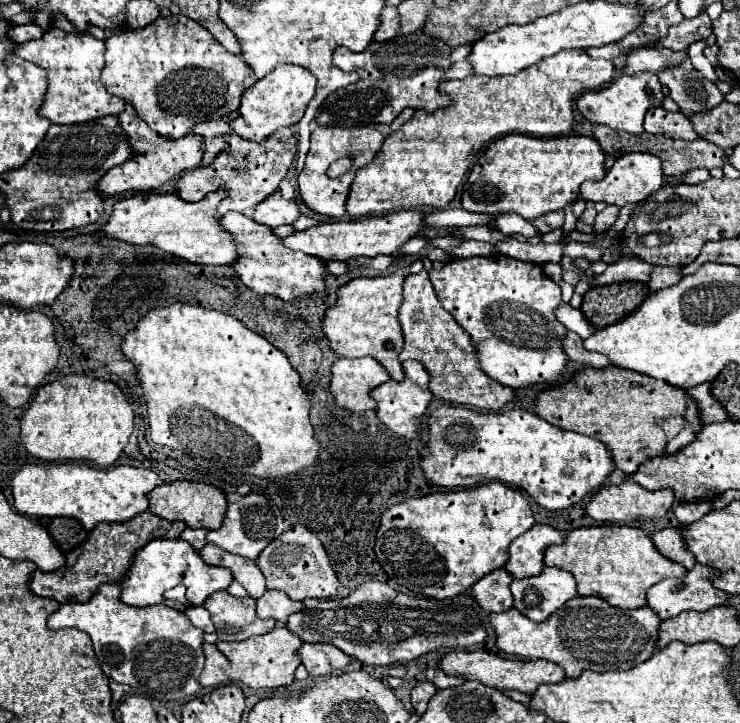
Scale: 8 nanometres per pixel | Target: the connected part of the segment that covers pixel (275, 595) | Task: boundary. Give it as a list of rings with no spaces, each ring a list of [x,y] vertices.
[[[266,590],[264,596],[256,600],[258,604],[258,616],[260,618],[274,618],[278,622],[286,622],[286,618],[294,612],[304,610],[304,604],[288,598],[280,590]]]

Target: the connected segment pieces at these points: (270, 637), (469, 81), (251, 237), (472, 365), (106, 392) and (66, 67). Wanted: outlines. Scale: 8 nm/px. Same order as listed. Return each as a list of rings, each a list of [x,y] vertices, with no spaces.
[[[274,628],[268,634],[262,636],[252,636],[246,642],[232,642],[232,656],[226,656],[222,648],[216,644],[206,644],[204,642],[204,670],[198,678],[200,686],[212,688],[212,686],[222,686],[222,680],[234,680],[242,682],[250,688],[278,688],[278,686],[288,686],[294,682],[294,672],[300,666],[298,658],[298,648],[302,646],[302,640],[292,634],[286,628]]]
[[[564,50],[550,58],[540,60],[538,64],[520,70],[514,76],[468,76],[462,80],[446,80],[440,84],[440,90],[452,98],[452,104],[444,110],[436,110],[428,114],[424,110],[414,112],[412,120],[406,122],[398,132],[392,132],[376,158],[360,168],[350,184],[350,194],[346,200],[346,214],[350,218],[370,218],[370,216],[384,216],[386,212],[396,210],[410,210],[416,206],[432,206],[432,208],[446,208],[448,202],[454,198],[456,188],[464,174],[474,166],[486,149],[486,144],[496,140],[498,136],[506,136],[512,132],[530,134],[540,138],[564,136],[570,132],[572,120],[572,102],[588,92],[596,90],[598,86],[612,80],[614,64],[610,60],[594,60],[584,50]]]
[[[226,212],[220,218],[222,228],[232,236],[236,242],[236,262],[234,272],[242,280],[246,288],[250,288],[256,294],[272,294],[282,300],[294,300],[296,296],[308,296],[312,292],[324,292],[324,272],[326,266],[322,260],[312,258],[308,254],[300,254],[296,250],[290,250],[282,244],[278,236],[272,234],[268,226],[260,226],[252,218],[240,214],[240,212]]]
[[[422,270],[418,274],[408,274],[404,280],[404,300],[400,304],[398,310],[398,320],[404,332],[404,350],[400,352],[400,360],[418,360],[430,374],[430,390],[436,398],[442,398],[444,402],[452,402],[452,404],[462,404],[462,406],[470,406],[476,410],[500,410],[506,402],[510,402],[514,398],[514,390],[508,386],[498,384],[496,380],[488,378],[480,368],[478,368],[478,360],[476,360],[476,350],[472,340],[468,338],[466,330],[462,326],[458,326],[458,322],[452,318],[452,314],[448,314],[442,306],[440,300],[436,298],[436,292],[432,288],[432,282],[428,278],[428,272]]]
[[[62,376],[54,380],[52,384],[44,384],[38,394],[34,396],[34,402],[28,406],[20,420],[20,438],[24,448],[42,462],[78,462],[78,460],[90,460],[98,466],[112,466],[118,456],[122,454],[124,446],[128,444],[128,438],[134,430],[134,412],[130,408],[130,402],[122,394],[122,390],[112,382],[102,382],[92,376]]]
[[[60,28],[46,32],[38,40],[20,44],[14,54],[20,54],[20,58],[30,60],[46,70],[48,90],[38,114],[48,118],[52,124],[80,124],[102,116],[118,116],[124,110],[124,100],[108,94],[100,82],[104,50],[104,42],[92,34],[72,34]]]

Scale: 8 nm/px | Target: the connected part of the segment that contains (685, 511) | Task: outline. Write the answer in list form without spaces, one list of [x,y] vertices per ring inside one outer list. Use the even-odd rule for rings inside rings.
[[[686,502],[676,508],[676,518],[680,524],[692,524],[712,510],[712,502]]]

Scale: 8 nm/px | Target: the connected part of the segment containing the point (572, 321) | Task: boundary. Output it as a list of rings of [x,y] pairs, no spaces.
[[[560,304],[560,308],[556,308],[556,318],[572,332],[576,332],[580,338],[588,338],[594,328],[588,324],[588,320],[584,318],[584,314],[576,308],[572,308],[570,304]]]

